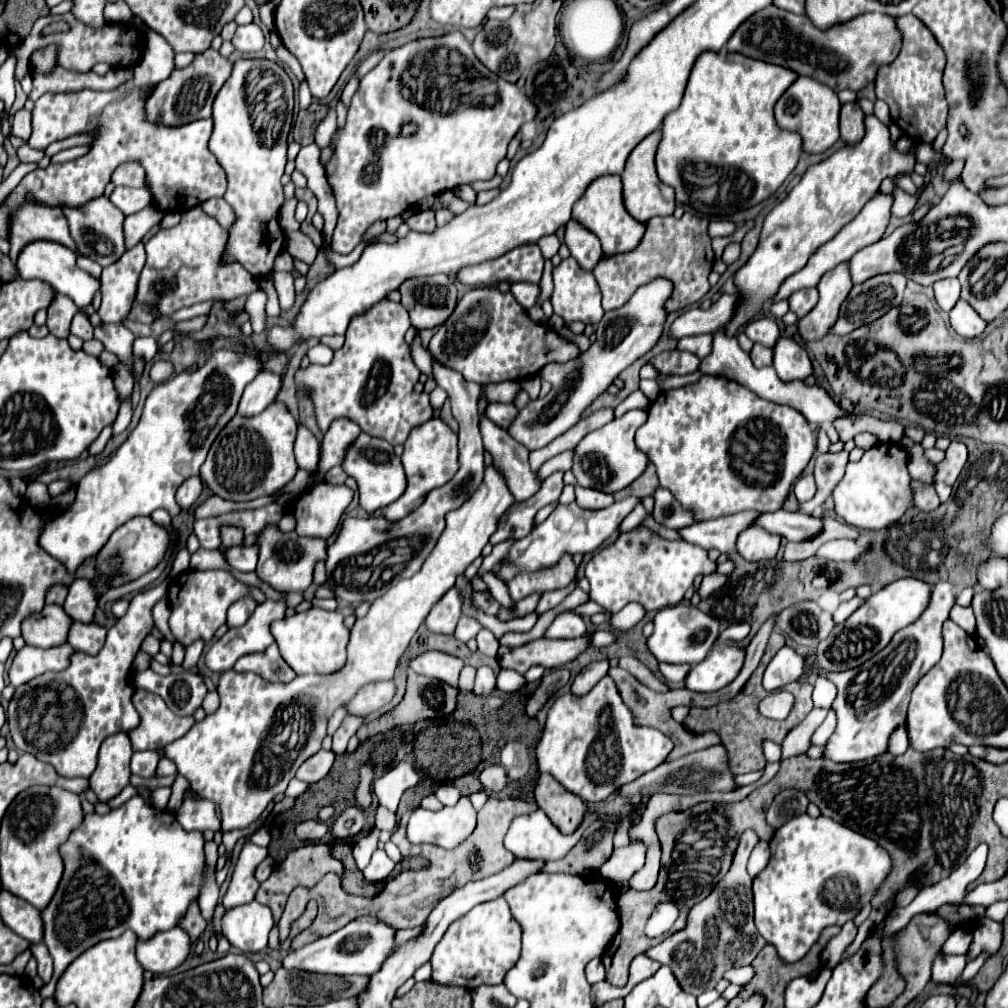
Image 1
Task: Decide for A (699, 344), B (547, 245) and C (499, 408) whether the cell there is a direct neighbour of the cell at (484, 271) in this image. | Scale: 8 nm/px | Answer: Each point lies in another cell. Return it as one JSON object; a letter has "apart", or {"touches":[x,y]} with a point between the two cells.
{"A":"apart","B":{"touches":[540,250]},"C":"apart"}

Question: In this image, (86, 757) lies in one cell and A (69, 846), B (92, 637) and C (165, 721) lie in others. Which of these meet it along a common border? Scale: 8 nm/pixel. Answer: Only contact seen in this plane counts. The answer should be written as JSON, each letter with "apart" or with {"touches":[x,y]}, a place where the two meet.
{"A":"apart","B":{"touches":[98,651]},"C":{"touches":[137,713]}}

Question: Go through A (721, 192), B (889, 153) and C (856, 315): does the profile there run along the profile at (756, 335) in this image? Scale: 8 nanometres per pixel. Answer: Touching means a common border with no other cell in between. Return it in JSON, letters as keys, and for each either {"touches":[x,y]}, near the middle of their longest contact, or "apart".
{"A":"apart","B":{"touches":[752,318]},"C":"apart"}

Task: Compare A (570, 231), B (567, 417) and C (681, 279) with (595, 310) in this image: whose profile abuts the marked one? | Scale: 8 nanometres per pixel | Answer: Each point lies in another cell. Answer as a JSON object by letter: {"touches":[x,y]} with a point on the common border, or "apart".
{"A":{"touches":[579,263]},"B":{"touches":[601,318]},"C":{"touches":[599,289]}}

